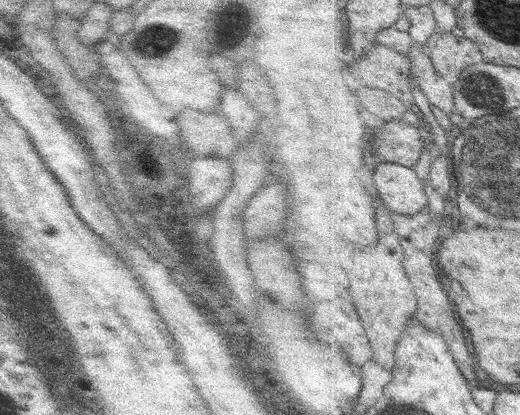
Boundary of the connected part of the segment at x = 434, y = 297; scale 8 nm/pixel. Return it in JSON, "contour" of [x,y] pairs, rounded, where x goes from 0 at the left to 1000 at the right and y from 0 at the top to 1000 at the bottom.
{"contour":[[[817,504],[810,518],[798,518],[798,523],[779,523],[779,518],[756,518],[760,528],[760,547],[763,547],[763,561],[771,566],[771,586],[783,605],[783,619],[779,619],[779,643],[783,643],[783,658],[790,667],[790,677],[810,692],[802,696],[806,706],[806,725],[810,725],[810,745],[802,754],[806,773],[825,793],[825,798],[837,798],[837,802],[852,802],[856,817],[863,822],[867,831],[867,846],[875,851],[875,860],[883,860],[883,880],[890,880],[890,899],[898,899],[898,913],[910,923],[910,933],[923,933],[925,913],[921,913],[921,894],[917,894],[917,860],[910,851],[910,831],[902,836],[898,827],[898,798],[894,788],[883,778],[879,759],[875,759],[875,735],[871,735],[871,720],[860,711],[844,663],[840,663],[840,648],[837,648],[837,610],[840,610],[840,595],[844,595],[844,571],[848,571],[848,542],[844,533],[837,537],[837,528],[829,533],[829,504]]]}

